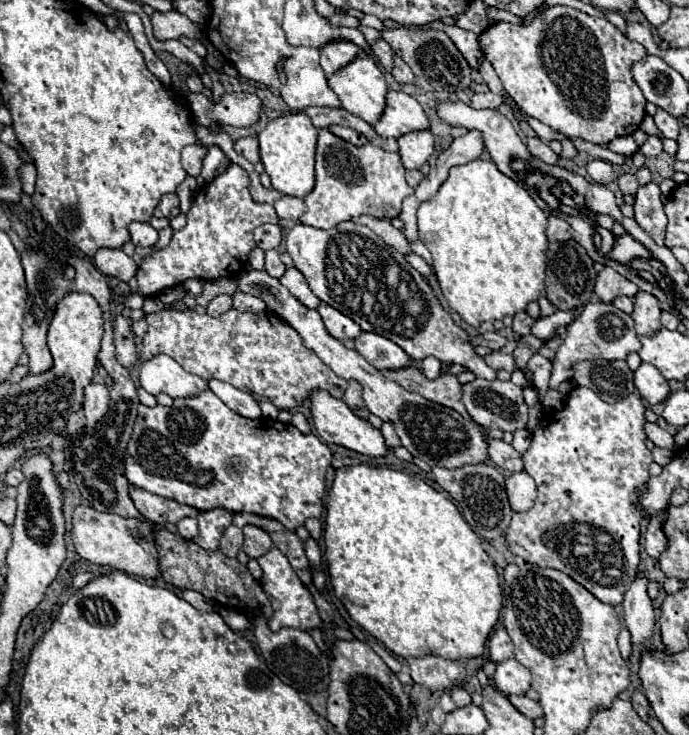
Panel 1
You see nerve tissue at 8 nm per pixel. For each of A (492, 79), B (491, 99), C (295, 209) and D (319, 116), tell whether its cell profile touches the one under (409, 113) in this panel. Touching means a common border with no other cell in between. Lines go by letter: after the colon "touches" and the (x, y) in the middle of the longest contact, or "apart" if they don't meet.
A: apart
B: apart
C: apart
D: touches (382, 135)

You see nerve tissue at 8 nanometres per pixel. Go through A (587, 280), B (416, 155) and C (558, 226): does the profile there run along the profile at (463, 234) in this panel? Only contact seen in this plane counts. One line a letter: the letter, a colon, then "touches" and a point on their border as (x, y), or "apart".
A: touches (546, 267)
B: apart
C: touches (546, 229)

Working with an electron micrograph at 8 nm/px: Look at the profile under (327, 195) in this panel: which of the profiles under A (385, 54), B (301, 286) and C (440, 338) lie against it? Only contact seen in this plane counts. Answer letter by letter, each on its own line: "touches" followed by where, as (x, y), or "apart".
A: apart
B: apart
C: touches (323, 229)

